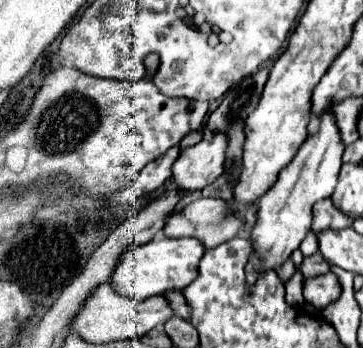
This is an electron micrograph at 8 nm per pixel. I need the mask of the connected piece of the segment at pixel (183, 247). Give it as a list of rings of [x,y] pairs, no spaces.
[[[161,238],[141,246],[129,246],[119,256],[109,284],[115,288],[115,292],[133,296],[135,300],[145,300],[149,296],[163,294],[165,290],[181,290],[185,288],[185,284],[193,282],[193,276],[197,276],[197,264],[203,252],[205,248],[195,238]]]

